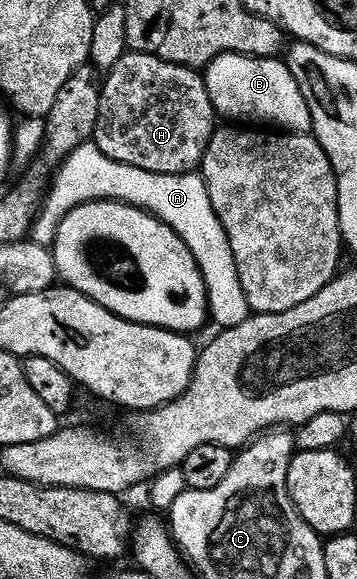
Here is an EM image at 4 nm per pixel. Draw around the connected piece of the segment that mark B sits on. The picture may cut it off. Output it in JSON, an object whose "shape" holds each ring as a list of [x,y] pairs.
{"shape":[[[221,53],[218,57],[212,57],[208,65],[204,66],[203,76],[205,78],[205,86],[207,87],[207,95],[212,99],[214,114],[225,116],[225,119],[233,119],[229,117],[246,117],[249,123],[265,123],[261,121],[274,121],[276,128],[281,131],[290,133],[307,133],[312,130],[311,111],[307,111],[307,99],[303,99],[303,95],[299,91],[299,83],[295,83],[295,79],[290,74],[284,60],[278,59],[276,56],[271,57],[252,57],[250,53]]]}

